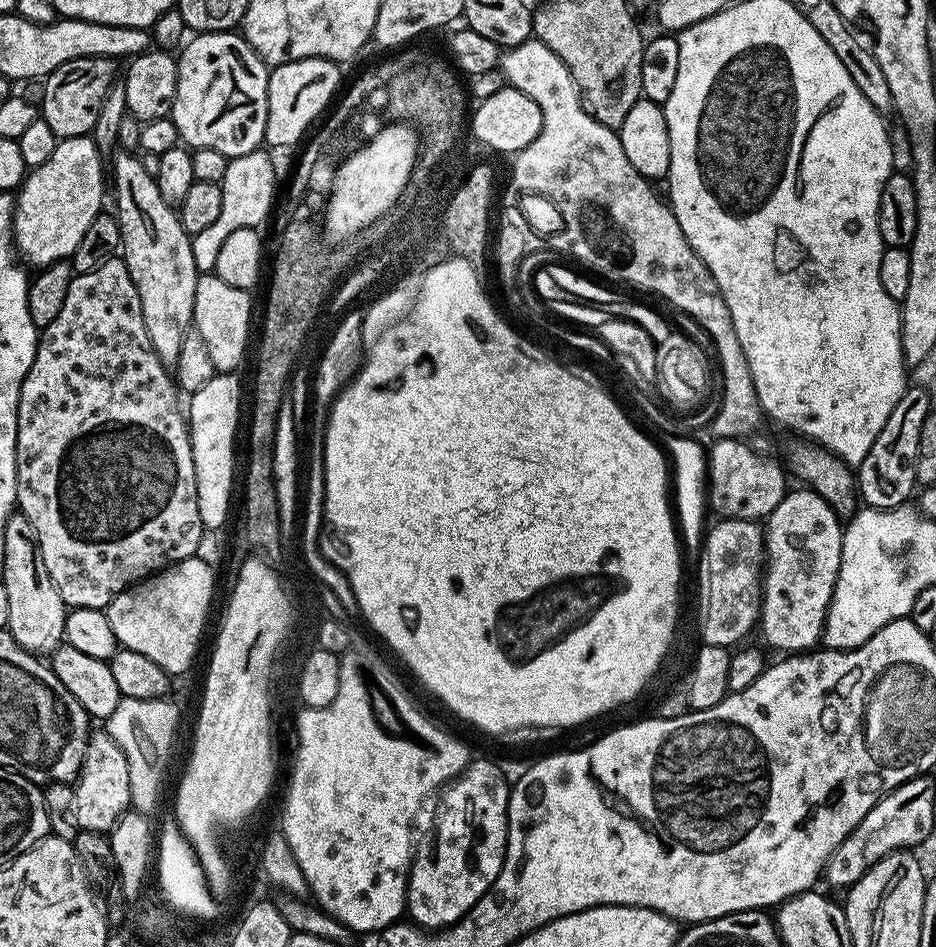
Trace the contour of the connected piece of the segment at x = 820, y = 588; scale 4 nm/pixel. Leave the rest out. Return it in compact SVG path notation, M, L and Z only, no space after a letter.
M804 486L799 489L801 492L792 492L787 496L787 494L781 495L780 501L778 502L778 506L773 510L773 512L768 513L766 517L766 523L768 523L768 528L766 524L766 564L768 560L768 573L765 574L763 573L762 576L762 588L764 584L764 600L762 596L762 603L759 605L758 608L758 632L761 632L762 635L764 635L764 640L766 643L769 644L770 647L772 648L777 648L778 651L780 651L780 654L803 654L809 650L815 649L817 645L821 643L823 634L824 634L824 621L826 619L826 613L828 610L828 604L832 600L832 592L834 589L836 589L836 579L838 578L838 574L840 573L840 551L842 550L842 546L844 545L844 534L842 531L842 520L839 515L834 511L834 509L828 505L825 500L823 500L822 497L820 497L817 492L813 492L811 488Z

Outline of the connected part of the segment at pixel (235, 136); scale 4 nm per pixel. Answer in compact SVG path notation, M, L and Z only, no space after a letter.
M239 31L202 32L191 38L192 41L189 39L179 49L176 62L178 90L174 94L171 117L181 141L189 149L218 150L218 154L229 158L257 151L264 144L264 131L266 130L269 65L261 60Z

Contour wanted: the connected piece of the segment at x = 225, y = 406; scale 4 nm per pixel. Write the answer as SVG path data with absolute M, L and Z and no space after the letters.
M215 374L202 387L193 391L188 408L186 423L188 437L192 439L192 457L198 486L198 510L205 529L219 530L228 520L228 507L232 504L232 463L236 460L236 431L240 428L240 380L236 376Z

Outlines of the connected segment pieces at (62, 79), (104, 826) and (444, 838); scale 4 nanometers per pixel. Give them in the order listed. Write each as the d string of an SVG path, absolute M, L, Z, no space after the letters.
M78 58L58 66L43 81L44 84L44 108L42 104L42 119L50 130L60 140L74 138L75 136L87 136L98 120L99 110L106 98L108 88L117 79L117 61L106 58Z
M93 731L88 737L88 748L84 751L84 764L75 781L76 788L76 828L86 832L108 834L124 813L132 808L130 794L130 766L126 754L108 735L107 731Z
M473 759L439 793L432 845L413 855L412 869L408 871L406 912L416 927L443 930L457 924L475 906L478 898L490 891L502 870L508 849L508 818L504 814L484 816L484 807L488 804L492 812L507 809L509 791L510 783L496 760Z

